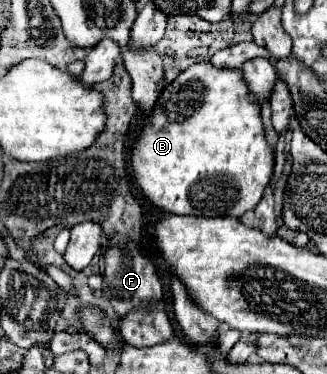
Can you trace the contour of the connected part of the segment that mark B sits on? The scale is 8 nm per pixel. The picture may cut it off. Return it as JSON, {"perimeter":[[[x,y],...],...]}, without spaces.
{"perimeter":[[[198,62],[186,68],[160,94],[150,122],[132,148],[132,170],[144,196],[164,212],[192,216],[234,216],[254,210],[274,172],[272,146],[266,140],[260,106],[246,90],[242,70]]]}

